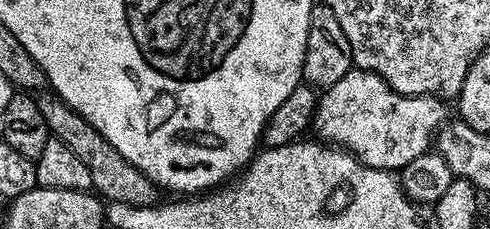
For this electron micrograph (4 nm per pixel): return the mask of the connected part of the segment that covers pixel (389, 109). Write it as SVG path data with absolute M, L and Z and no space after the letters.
M352 69L319 95L314 119L317 139L348 150L362 164L379 170L403 171L410 160L429 153L434 139L450 115L439 97L400 94L382 76Z

